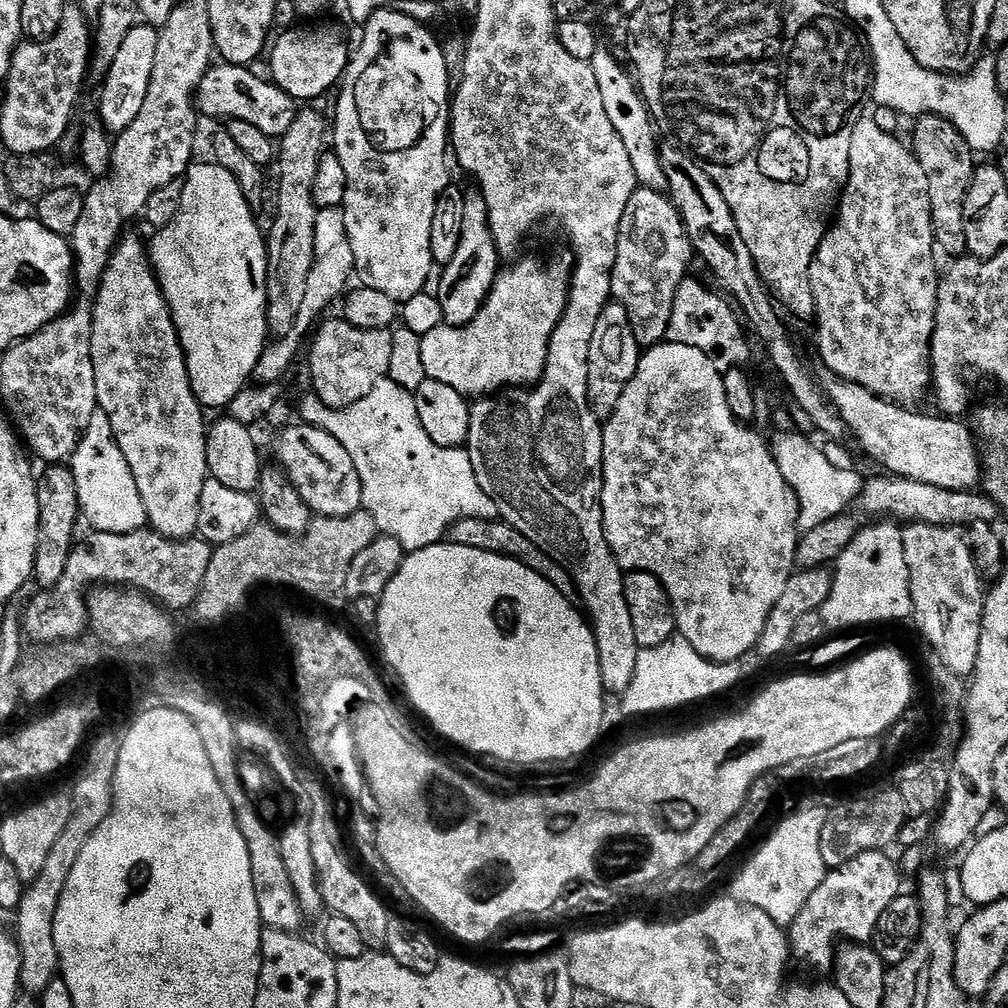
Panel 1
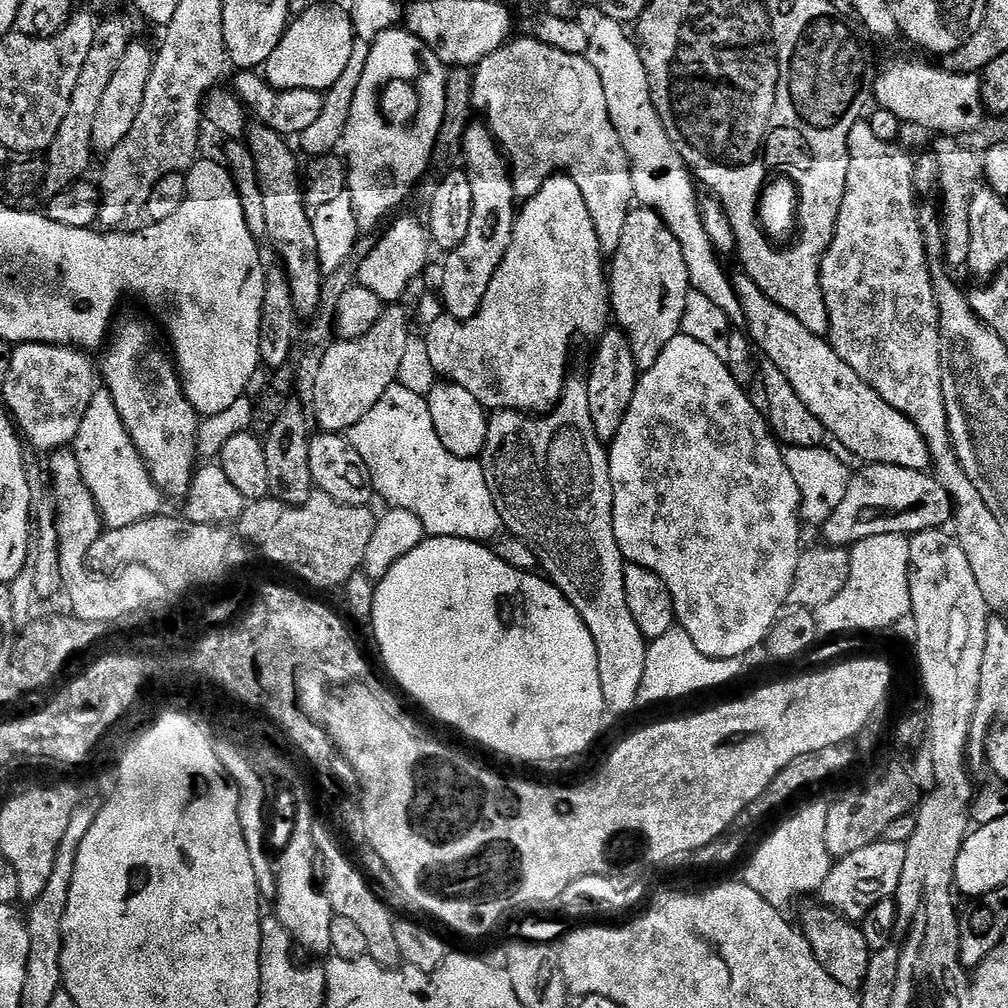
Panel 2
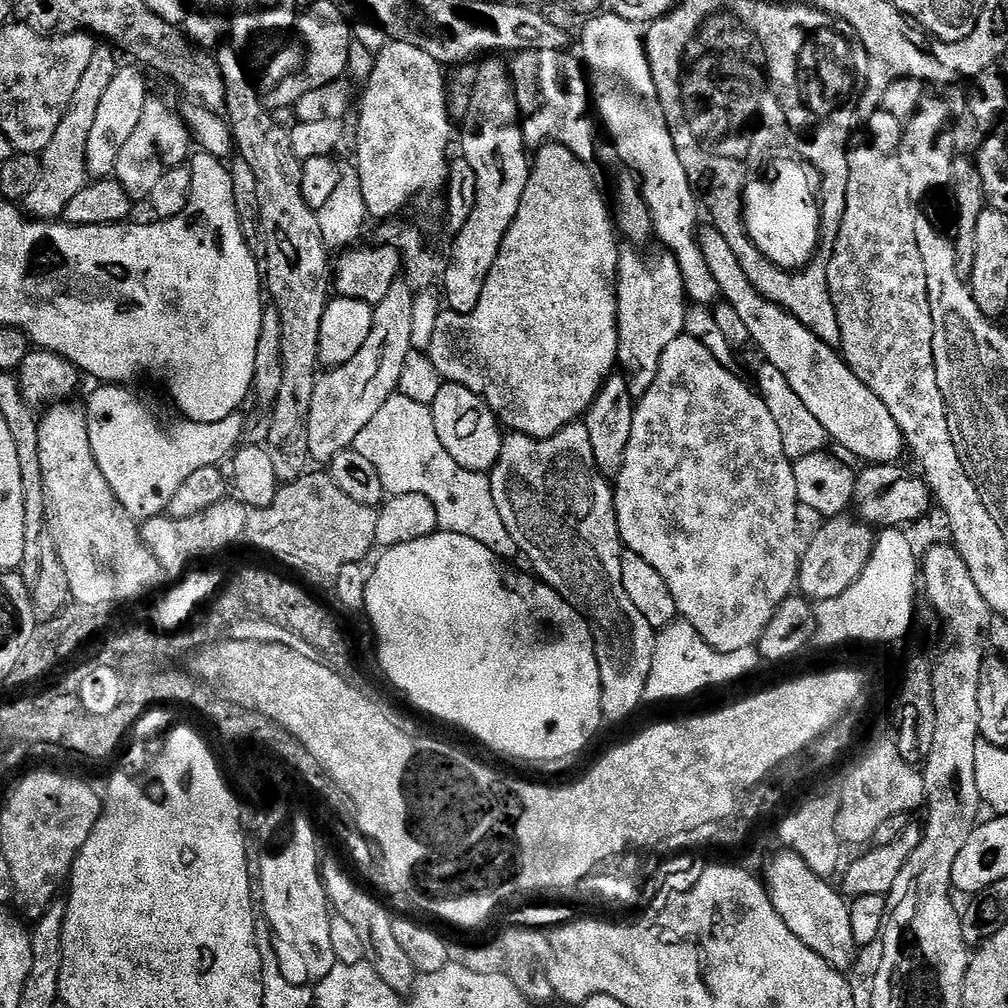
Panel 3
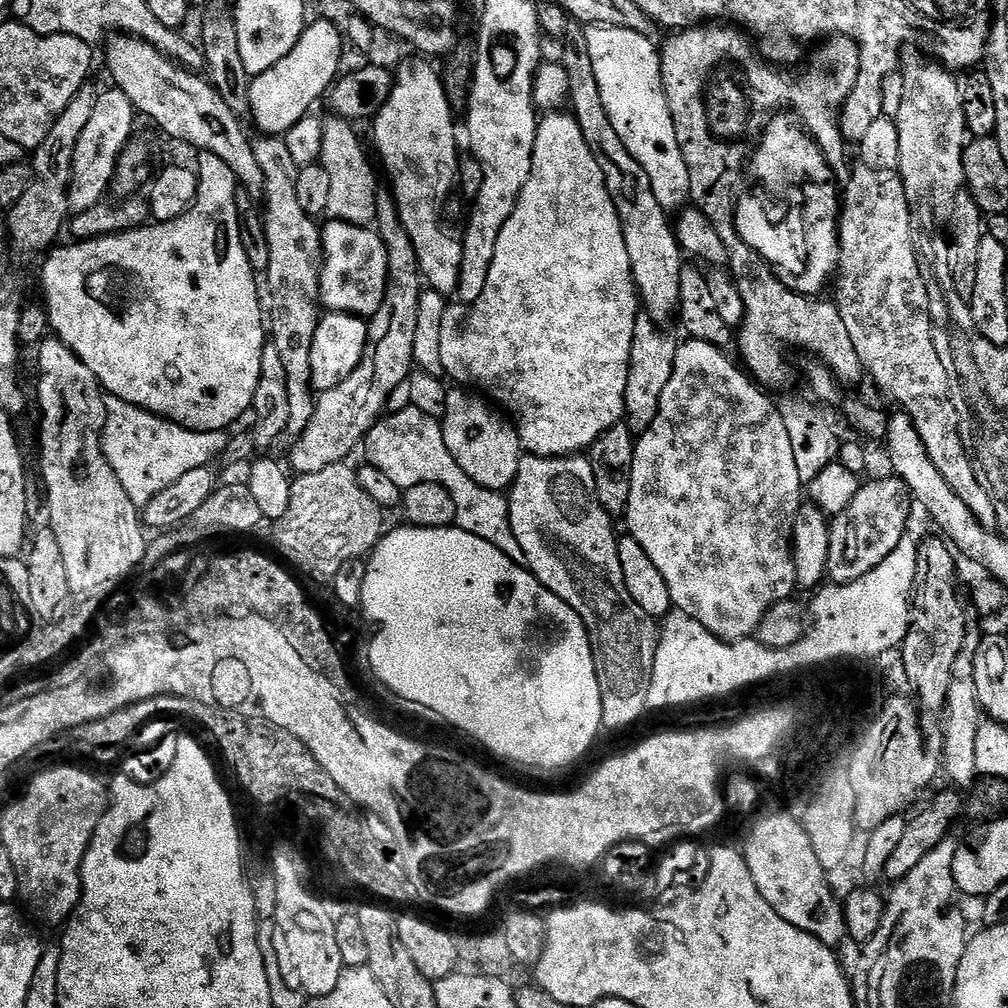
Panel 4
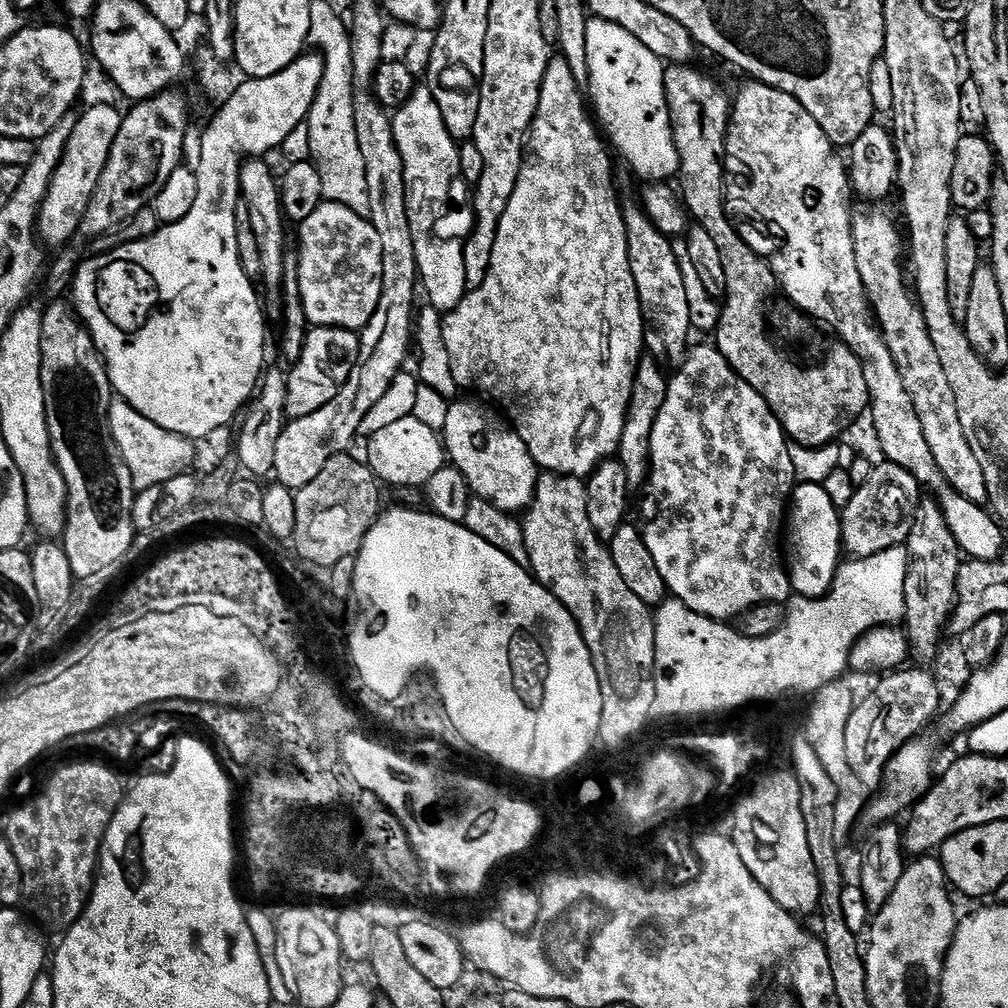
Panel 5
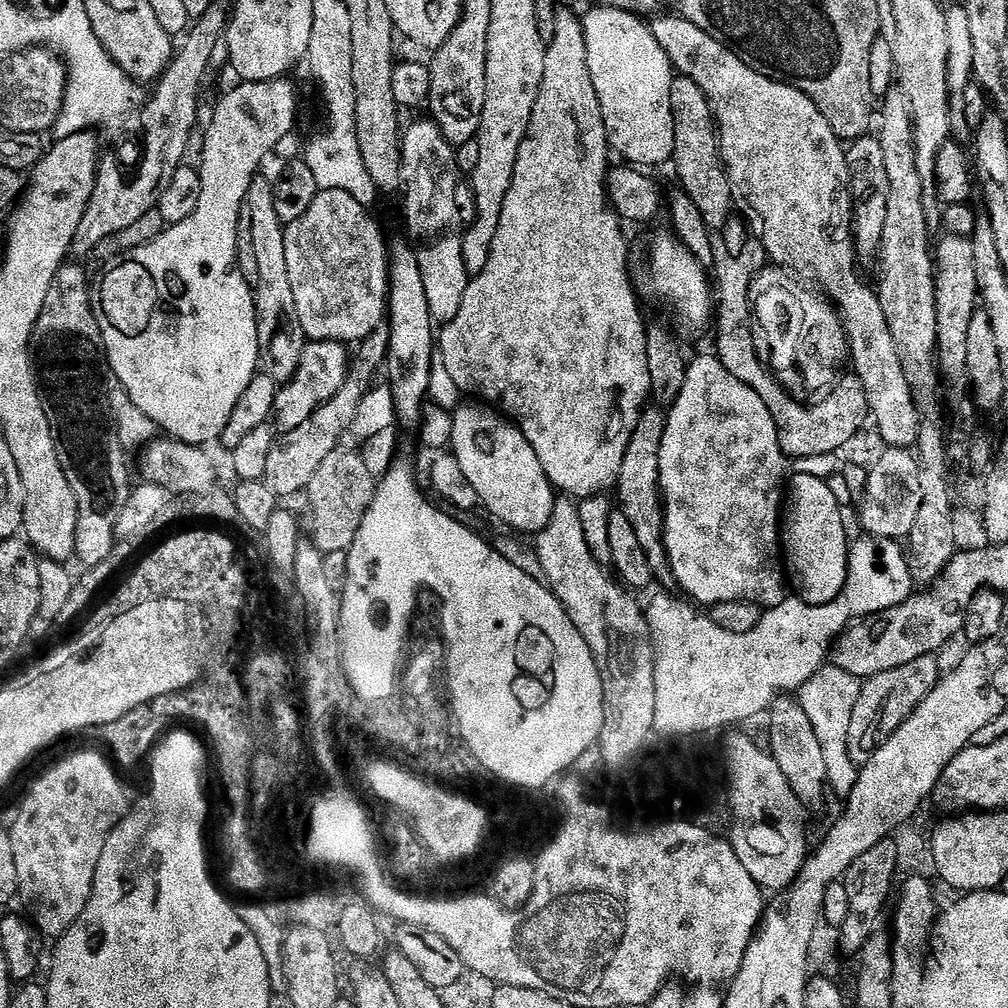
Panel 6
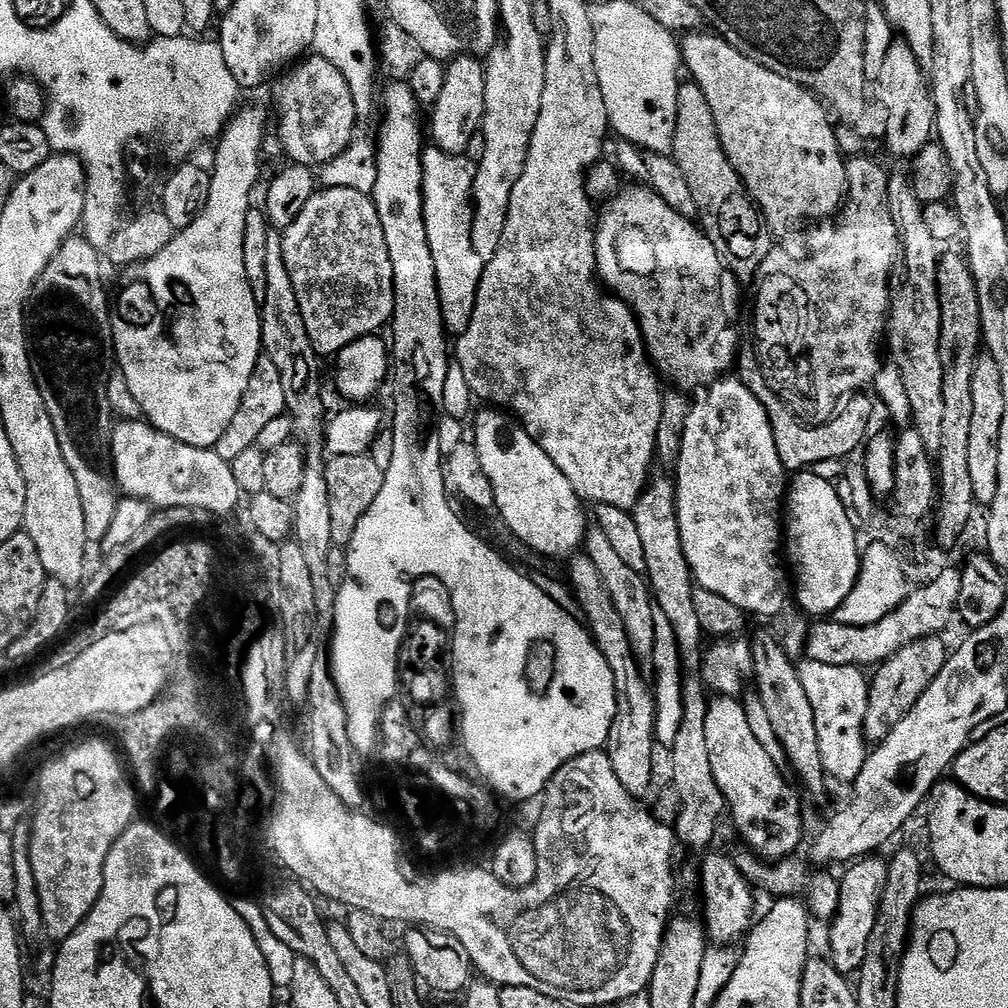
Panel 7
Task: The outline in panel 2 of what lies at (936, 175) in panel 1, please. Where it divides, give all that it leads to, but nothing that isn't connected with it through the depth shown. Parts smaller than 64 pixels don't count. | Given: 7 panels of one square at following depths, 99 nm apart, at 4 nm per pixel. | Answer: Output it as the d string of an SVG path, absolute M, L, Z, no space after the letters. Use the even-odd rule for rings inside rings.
M940 134L933 140L930 152L938 164L939 191L944 191L944 259L953 269L963 269L970 254L970 202L982 186L984 165L957 137Z

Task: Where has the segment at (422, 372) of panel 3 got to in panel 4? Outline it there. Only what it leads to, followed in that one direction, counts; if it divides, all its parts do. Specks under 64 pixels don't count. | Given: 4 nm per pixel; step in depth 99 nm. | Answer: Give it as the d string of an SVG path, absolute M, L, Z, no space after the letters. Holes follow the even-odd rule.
M416 370L406 382L410 386L411 406L385 415L372 425L362 441L362 448L368 451L367 463L382 470L402 489L418 486L422 482L434 482L442 486L454 498L455 527L474 534L474 538L490 542L490 546L498 546L498 550L502 550L502 554L511 560L523 561L522 546L518 546L518 538L514 538L514 530L510 526L507 495L486 486L478 486L478 482L474 482L474 478L470 478L470 474L458 466L454 454L450 454L446 446L444 430L441 421L437 419L443 417L444 403L448 397L445 381L441 377Z

